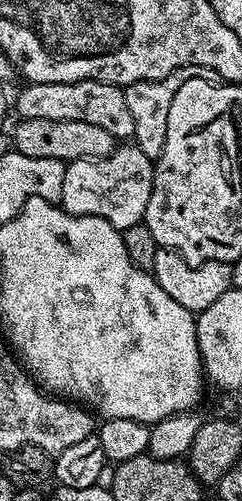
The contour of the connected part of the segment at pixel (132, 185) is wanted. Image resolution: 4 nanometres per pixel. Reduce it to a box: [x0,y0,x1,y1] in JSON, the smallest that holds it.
[60,145,155,228]

